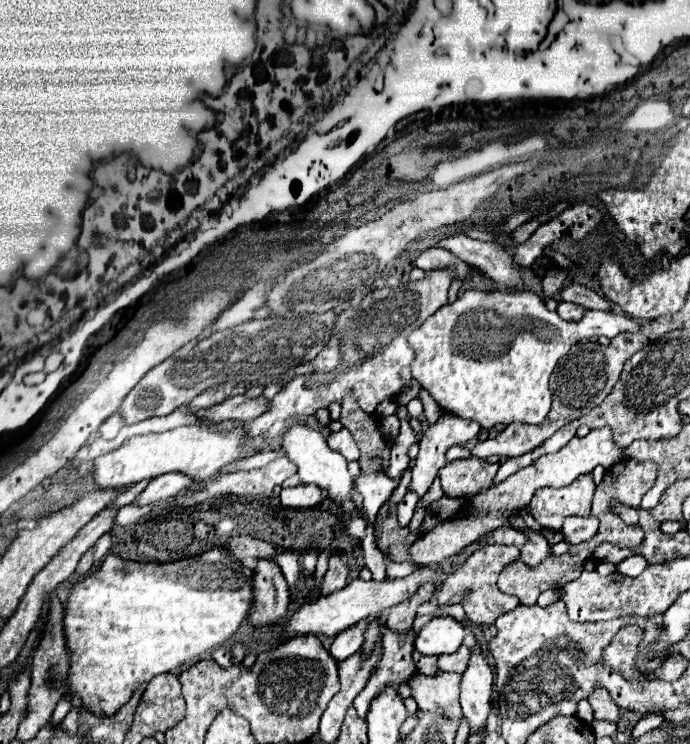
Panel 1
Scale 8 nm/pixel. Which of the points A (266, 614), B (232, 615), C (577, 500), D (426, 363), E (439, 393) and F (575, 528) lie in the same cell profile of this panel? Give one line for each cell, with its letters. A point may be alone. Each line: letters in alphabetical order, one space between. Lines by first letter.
A
B
C
D E
F

